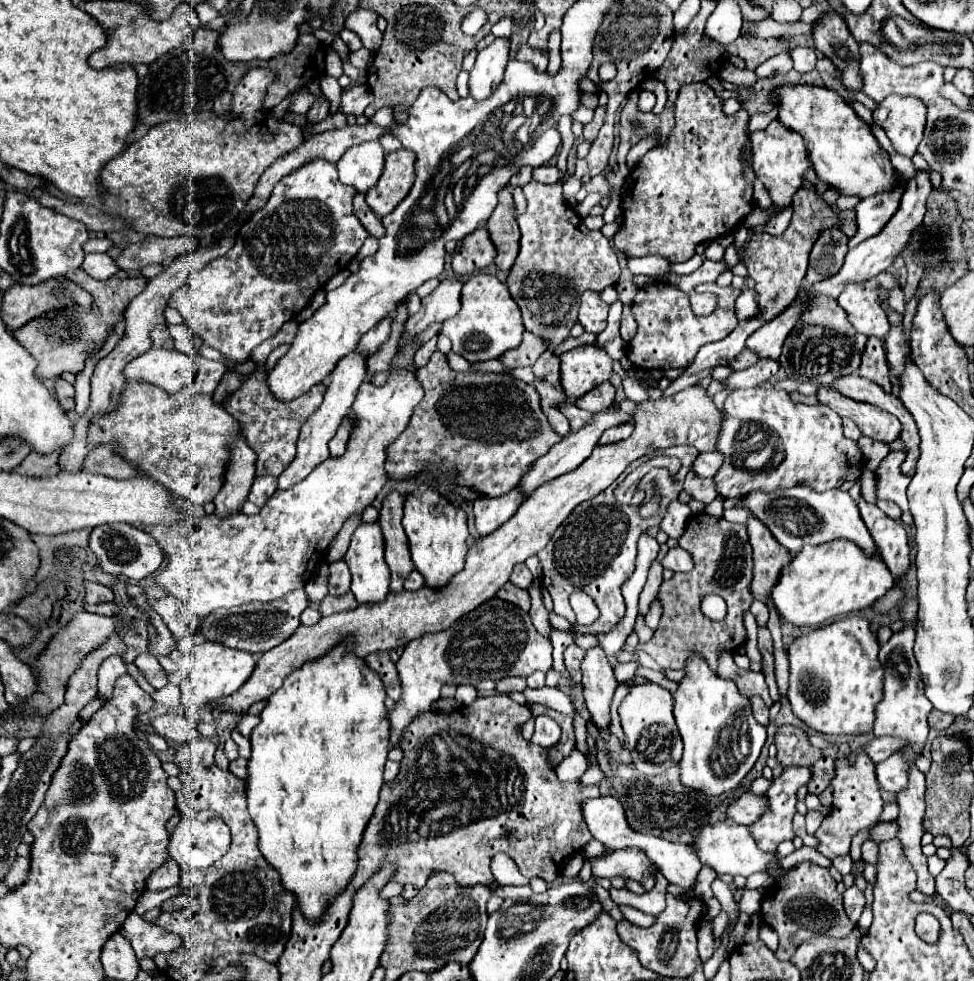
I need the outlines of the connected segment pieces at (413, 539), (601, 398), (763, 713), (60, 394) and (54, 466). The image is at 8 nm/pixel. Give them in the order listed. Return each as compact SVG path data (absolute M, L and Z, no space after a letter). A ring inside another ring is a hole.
M420 486L418 490L410 492L404 502L404 530L410 542L410 554L414 568L424 576L426 586L440 590L450 582L454 574L464 568L466 552L468 552L468 526L466 514L458 506L450 504L450 500L434 490Z
M602 382L602 386L596 386L594 390L590 390L590 394L584 394L574 404L592 414L604 412L614 404L614 386L610 382Z
M752 696L752 698L750 698L750 708L752 708L752 714L754 714L756 722L762 724L762 726L768 726L768 708L766 708L766 704L762 702L760 696Z
M56 380L56 398L64 410L74 410L74 386L66 380Z
M30 452L26 456L26 460L16 468L16 472L26 474L26 476L54 476L60 472L60 464L58 464L58 452L54 454L34 454Z

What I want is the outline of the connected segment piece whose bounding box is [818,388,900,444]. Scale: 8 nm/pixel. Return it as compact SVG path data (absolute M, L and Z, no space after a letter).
M820 388L818 390L820 404L826 404L832 408L840 418L850 418L862 432L862 436L868 436L872 440L890 444L900 436L900 422L896 416L862 402L854 402L850 398L844 398L836 390Z

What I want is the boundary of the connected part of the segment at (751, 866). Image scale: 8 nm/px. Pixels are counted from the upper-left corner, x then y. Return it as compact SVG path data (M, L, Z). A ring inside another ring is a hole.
M722 820L716 824L708 824L702 830L692 832L692 846L694 852L698 854L698 860L704 866L710 866L716 870L716 874L730 874L730 876L744 876L748 878L754 872L762 872L766 864L774 858L774 854L762 852L752 834L748 832L748 826L736 824L732 820Z

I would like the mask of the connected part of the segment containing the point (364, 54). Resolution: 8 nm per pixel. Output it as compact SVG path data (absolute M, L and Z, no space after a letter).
M364 47L350 54L351 64L358 68L362 73L368 70L371 59L372 52Z

